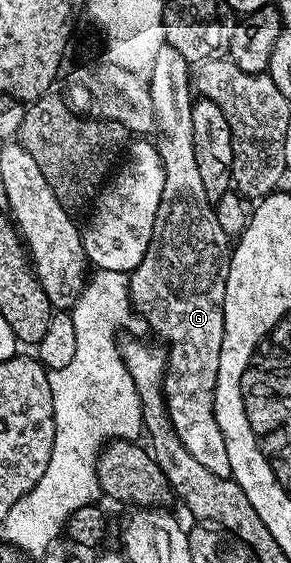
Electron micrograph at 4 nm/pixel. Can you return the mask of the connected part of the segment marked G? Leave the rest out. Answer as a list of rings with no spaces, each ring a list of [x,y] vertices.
[[[164,45],[159,47],[159,55],[155,55],[155,63],[153,69],[147,75],[147,84],[149,94],[153,100],[153,120],[155,122],[156,132],[161,132],[161,141],[156,142],[157,150],[161,153],[161,166],[163,167],[163,175],[165,182],[163,183],[163,195],[159,199],[159,211],[155,215],[155,227],[151,231],[151,243],[147,243],[147,251],[143,255],[143,259],[139,263],[139,267],[135,267],[129,274],[129,298],[133,301],[133,307],[140,313],[146,326],[150,330],[154,329],[158,333],[160,340],[167,346],[167,364],[165,367],[165,406],[169,412],[171,423],[175,427],[175,435],[179,435],[179,439],[183,443],[183,447],[187,447],[187,451],[191,451],[191,455],[195,455],[195,459],[199,459],[199,463],[203,463],[203,467],[207,467],[207,471],[215,471],[215,475],[220,477],[232,477],[231,459],[227,459],[227,447],[223,439],[223,431],[219,431],[219,423],[215,419],[215,387],[217,386],[217,376],[219,375],[219,355],[223,347],[223,295],[227,291],[227,271],[229,270],[229,254],[231,252],[231,234],[223,231],[223,227],[219,227],[219,219],[217,218],[217,210],[214,202],[207,199],[207,193],[203,191],[203,178],[199,176],[199,166],[195,164],[195,143],[193,142],[193,128],[191,127],[191,111],[193,110],[194,98],[189,97],[191,94],[191,62],[183,59],[183,55],[179,55],[179,51],[175,51],[175,47]]]

